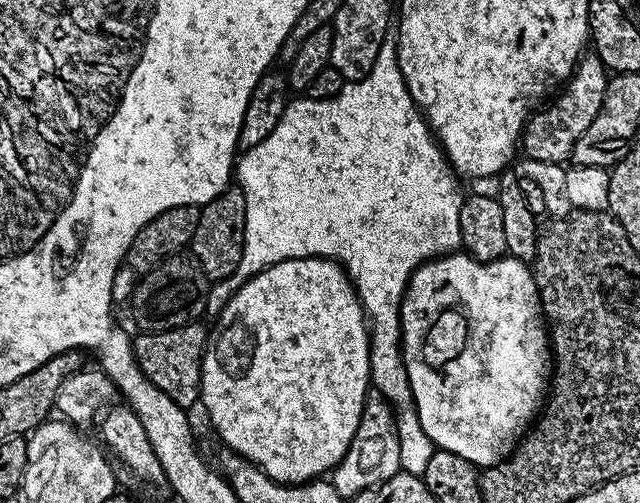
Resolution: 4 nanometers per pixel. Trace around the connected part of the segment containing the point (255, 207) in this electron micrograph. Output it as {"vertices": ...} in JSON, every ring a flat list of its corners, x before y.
{"vertices":[[395,37,385,38,382,48,378,52,378,60,374,60,374,68,365,78,357,82,345,82,342,92,338,96,318,100,307,96,300,96,297,100,289,101,282,112,282,120,278,120,278,128,262,140,262,144,254,144,254,148,243,151,239,155,238,161,234,166,234,178,238,183,240,191,246,196,246,232,244,233,245,243,250,244,251,252,246,252,242,260,238,260,238,268,233,272,231,278,224,279,223,282,217,282,208,291,208,309,209,315,215,316,220,313,221,308,230,300,230,296,246,280,250,280,258,272,262,272,267,266,278,264,282,260,291,258,330,258,333,262,340,263,352,281,352,286,356,290,357,296,364,309,364,316,368,319,368,347,370,348,370,376,371,385,375,393,383,396,388,405,392,407,392,414,396,418,396,431,398,432,398,454,400,456,400,469,406,474,418,474,423,476,426,472,426,464,430,460,433,452,432,441,426,432,422,432,422,420,418,420,416,411,416,401,410,388,410,380,406,376,404,367,404,349,400,343,400,305,404,299,404,290,408,287,412,274,423,262,430,262,434,258,443,258,445,254,450,254,461,249,460,241,460,204,462,193,460,194,461,183,457,175,448,164,443,149,438,145,431,126,424,121,424,115,414,104,410,92,404,83,402,72,398,68,396,59,396,40]]}

